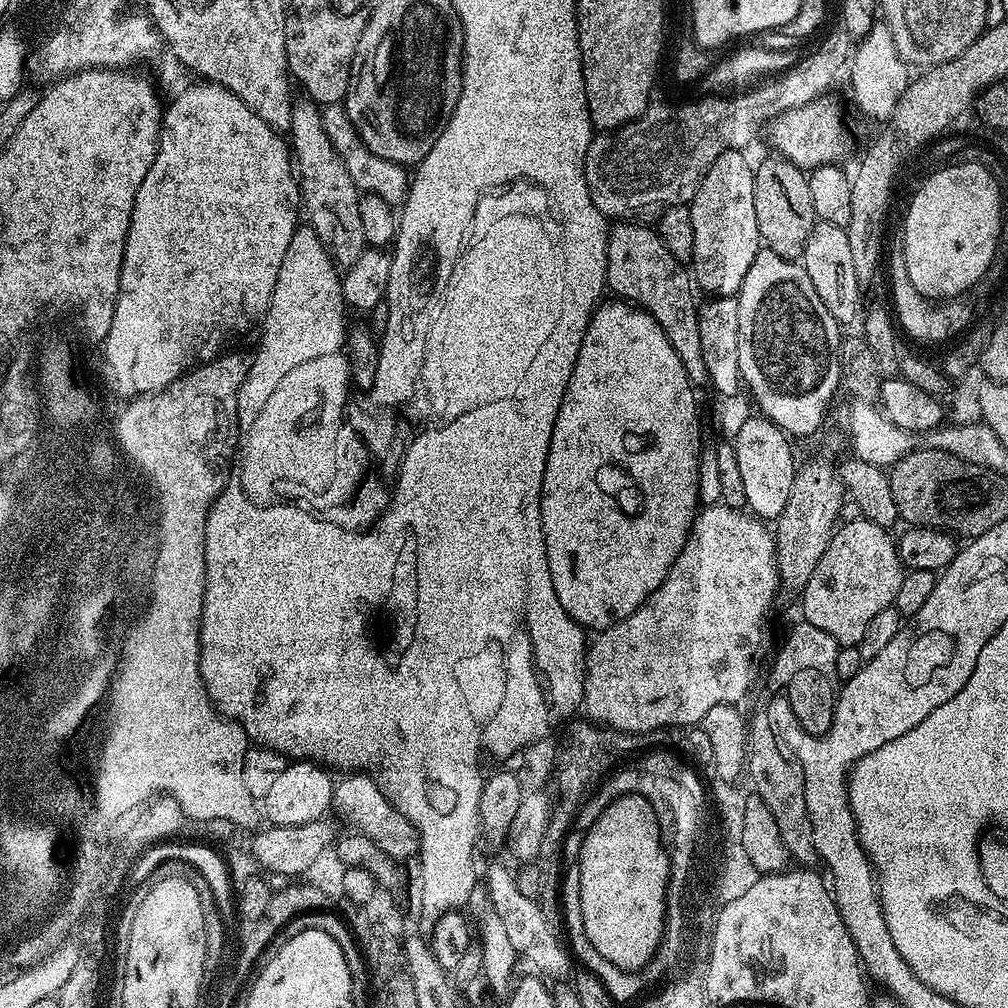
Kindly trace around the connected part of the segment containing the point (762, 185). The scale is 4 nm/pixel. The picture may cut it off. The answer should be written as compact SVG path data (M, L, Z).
M768 154L768 157L754 168L754 215L758 217L758 230L763 247L787 260L799 261L804 254L806 238L810 238L810 230L814 230L818 222L814 198L810 198L808 172L782 156Z

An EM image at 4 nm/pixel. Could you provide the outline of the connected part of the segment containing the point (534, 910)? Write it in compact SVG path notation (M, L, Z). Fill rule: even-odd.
M492 860L486 868L484 885L516 954L521 959L526 958L535 967L533 969L545 979L560 980L556 982L567 981L564 979L569 976L572 970L573 959L565 945L562 942L562 945L560 944L555 934L555 927L546 921L546 916L542 913L539 901L528 898L518 890L515 873L511 872L504 863Z

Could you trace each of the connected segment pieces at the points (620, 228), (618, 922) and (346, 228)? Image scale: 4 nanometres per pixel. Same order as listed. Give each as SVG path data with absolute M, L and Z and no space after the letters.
M616 222L611 225L608 233L608 249L606 250L607 287L613 288L616 291L613 293L619 299L635 304L636 307L649 312L654 318L654 322L658 322L658 326L662 326L662 334L666 334L670 346L674 346L674 354L678 354L679 360L682 361L688 379L696 386L707 385L706 365L702 362L702 341L698 334L698 299L696 300L697 293L694 291L693 277L690 275L689 269L678 258L674 258L674 254L670 254L659 231L652 229L651 232L650 229L644 227L648 226L640 222Z
M628 790L590 826L580 851L583 921L594 950L614 966L639 970L655 955L664 928L669 867L656 811L646 798Z
M300 98L293 103L290 114L290 152L294 157L294 168L298 173L300 195L302 197L302 212L307 223L316 231L316 237L326 246L326 250L341 269L347 270L354 262L358 262L358 254L365 250L362 234L362 218L358 215L358 202L361 198L360 189L354 186L354 178L350 178L350 170L346 170L346 162L334 150L334 142L330 142L330 134L326 117L313 101Z

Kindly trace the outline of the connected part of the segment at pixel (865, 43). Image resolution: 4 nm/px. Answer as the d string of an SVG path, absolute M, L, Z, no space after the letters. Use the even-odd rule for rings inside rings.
M873 23L860 41L850 66L850 94L857 110L872 120L886 122L910 79L907 63L901 59L887 25Z

